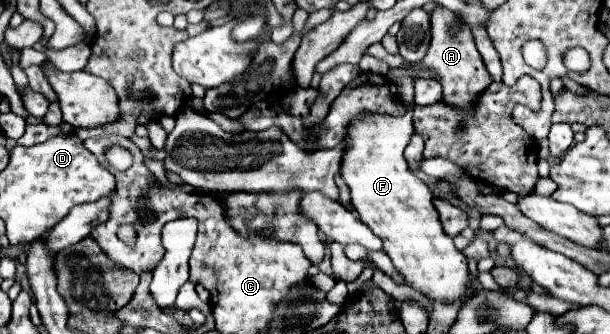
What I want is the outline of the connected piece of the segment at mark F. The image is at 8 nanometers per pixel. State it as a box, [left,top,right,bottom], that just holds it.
[340,110,474,300]

